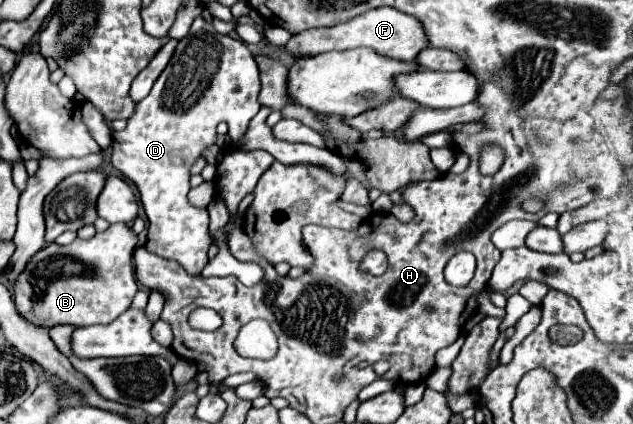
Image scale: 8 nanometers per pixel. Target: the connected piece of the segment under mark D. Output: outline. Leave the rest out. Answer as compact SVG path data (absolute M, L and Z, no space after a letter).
M197 17L189 33L183 39L179 39L171 61L167 63L167 67L155 81L151 93L143 101L137 103L135 113L127 121L127 127L113 135L111 163L117 171L121 171L127 179L135 183L145 215L149 219L145 247L159 257L175 259L191 275L199 275L203 267L207 265L209 261L207 251L211 245L211 235L207 229L209 225L207 211L197 209L189 205L187 201L189 167L199 159L205 147L213 145L217 123L221 121L229 123L231 141L241 139L241 135L247 131L249 121L261 109L257 101L259 87L261 85L259 85L259 75L257 75L257 63L253 59L251 49L239 39L231 39L229 35L217 33L211 23L207 23L203 17Z

